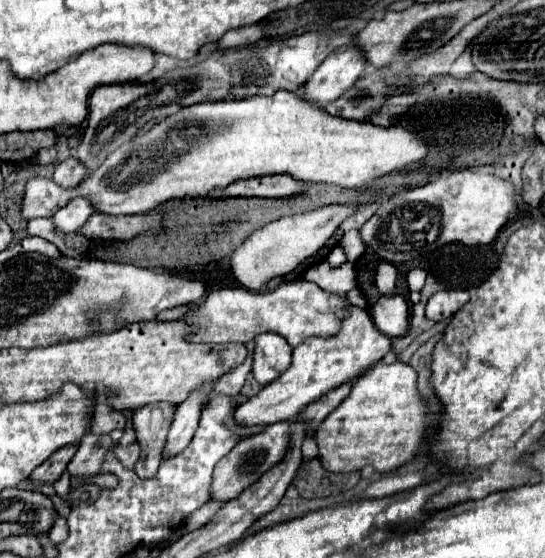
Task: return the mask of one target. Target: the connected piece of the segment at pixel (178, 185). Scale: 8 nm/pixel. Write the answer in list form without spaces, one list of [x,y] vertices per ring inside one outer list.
[[[280,90],[274,96],[252,96],[246,100],[218,100],[218,102],[200,102],[200,106],[192,106],[192,110],[180,110],[180,118],[168,118],[168,122],[160,122],[160,126],[152,126],[152,130],[140,134],[136,138],[134,146],[156,146],[156,142],[164,142],[168,138],[168,130],[176,130],[184,118],[192,118],[192,122],[208,122],[208,138],[200,138],[188,154],[176,154],[172,162],[168,162],[168,170],[160,170],[160,174],[152,174],[148,182],[136,182],[136,186],[128,186],[128,190],[112,190],[108,186],[108,174],[112,174],[116,162],[124,162],[124,150],[112,152],[98,170],[94,170],[76,190],[64,190],[56,186],[52,180],[46,178],[34,178],[26,186],[24,196],[24,208],[22,216],[24,220],[40,218],[40,216],[54,216],[54,212],[62,206],[66,206],[76,196],[88,196],[96,202],[96,210],[102,214],[146,214],[154,210],[156,206],[164,204],[172,198],[182,198],[184,194],[208,194],[214,188],[226,188],[232,182],[248,180],[256,176],[268,176],[268,174],[292,174],[300,182],[328,182],[342,188],[362,188],[364,184],[370,184],[372,180],[386,176],[390,172],[402,170],[404,166],[418,164],[428,154],[428,146],[420,134],[410,132],[402,126],[374,126],[372,122],[358,122],[358,120],[346,120],[338,116],[330,116],[320,106],[310,104],[302,98],[302,92],[286,92]]]

